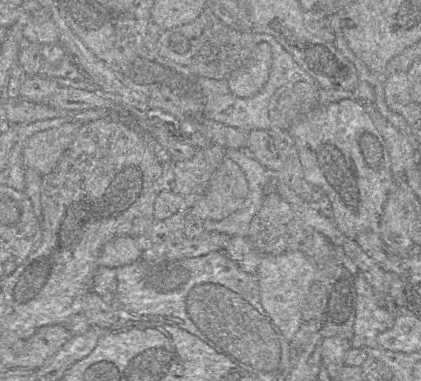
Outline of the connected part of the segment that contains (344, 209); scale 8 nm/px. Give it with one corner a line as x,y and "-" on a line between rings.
351,99
318,104
288,132
298,150
305,180
325,192
331,202
332,220
337,228
352,239
365,230
380,232
384,204
393,188
391,161
386,143
364,105

